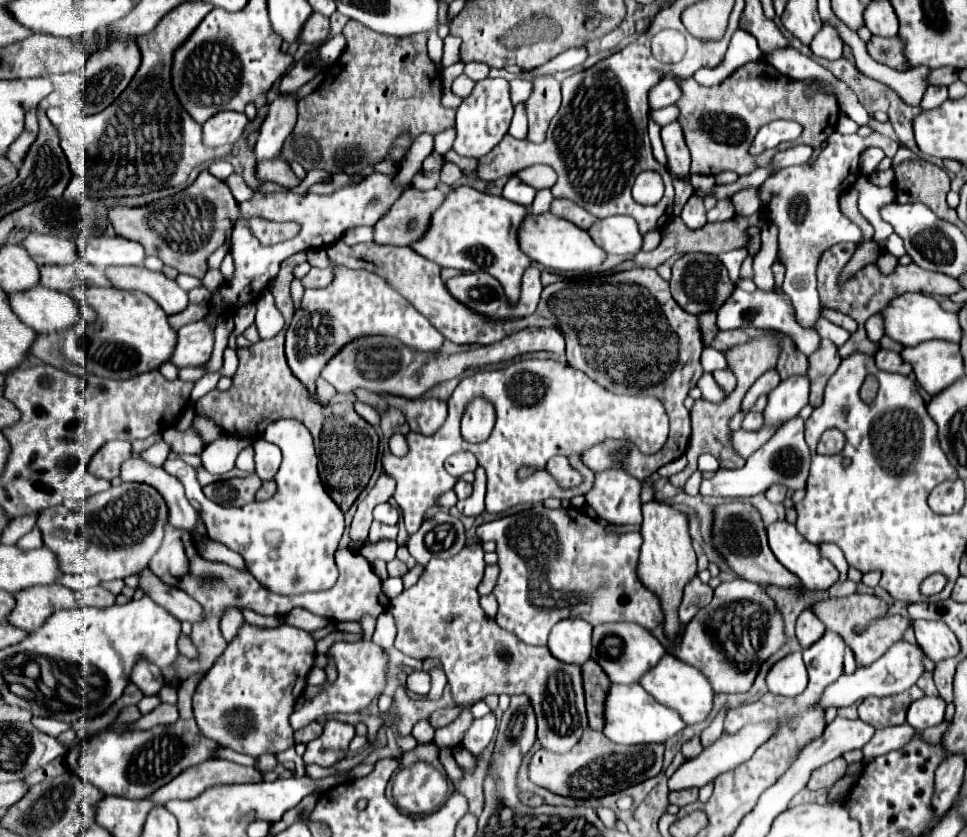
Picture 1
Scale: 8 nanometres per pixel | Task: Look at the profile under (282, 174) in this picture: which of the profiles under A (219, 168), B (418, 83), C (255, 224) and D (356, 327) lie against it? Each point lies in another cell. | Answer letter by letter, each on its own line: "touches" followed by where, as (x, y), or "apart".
A: apart
B: touches (284, 159)
C: apart
D: apart

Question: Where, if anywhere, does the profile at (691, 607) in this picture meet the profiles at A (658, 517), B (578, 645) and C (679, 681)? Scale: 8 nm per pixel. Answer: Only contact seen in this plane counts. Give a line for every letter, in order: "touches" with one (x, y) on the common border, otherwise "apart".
A: touches (681, 598)
B: apart
C: apart

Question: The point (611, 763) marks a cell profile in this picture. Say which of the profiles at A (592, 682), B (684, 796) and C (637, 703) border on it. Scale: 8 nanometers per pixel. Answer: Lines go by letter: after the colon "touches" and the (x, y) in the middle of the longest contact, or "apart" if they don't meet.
A: touches (594, 729)
B: apart
C: touches (629, 744)

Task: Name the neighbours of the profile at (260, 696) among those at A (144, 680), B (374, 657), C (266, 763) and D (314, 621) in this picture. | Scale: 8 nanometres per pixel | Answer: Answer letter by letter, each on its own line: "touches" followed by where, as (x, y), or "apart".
A: apart
B: touches (290, 722)
C: touches (267, 752)
D: touches (297, 627)

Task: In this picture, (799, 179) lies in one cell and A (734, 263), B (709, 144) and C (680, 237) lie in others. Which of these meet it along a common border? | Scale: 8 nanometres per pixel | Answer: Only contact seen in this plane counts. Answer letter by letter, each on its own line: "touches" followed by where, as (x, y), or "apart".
A: apart
B: touches (827, 138)
C: touches (764, 215)

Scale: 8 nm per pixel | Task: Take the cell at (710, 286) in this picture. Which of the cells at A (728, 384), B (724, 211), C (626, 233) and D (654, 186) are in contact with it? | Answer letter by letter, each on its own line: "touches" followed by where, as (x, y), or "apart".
A: apart
B: apart
C: apart
D: apart

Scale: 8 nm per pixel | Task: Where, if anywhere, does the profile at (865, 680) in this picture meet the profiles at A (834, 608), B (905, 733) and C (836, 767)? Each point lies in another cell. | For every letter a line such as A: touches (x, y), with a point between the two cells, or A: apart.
A: touches (881, 655)
B: apart
C: apart

